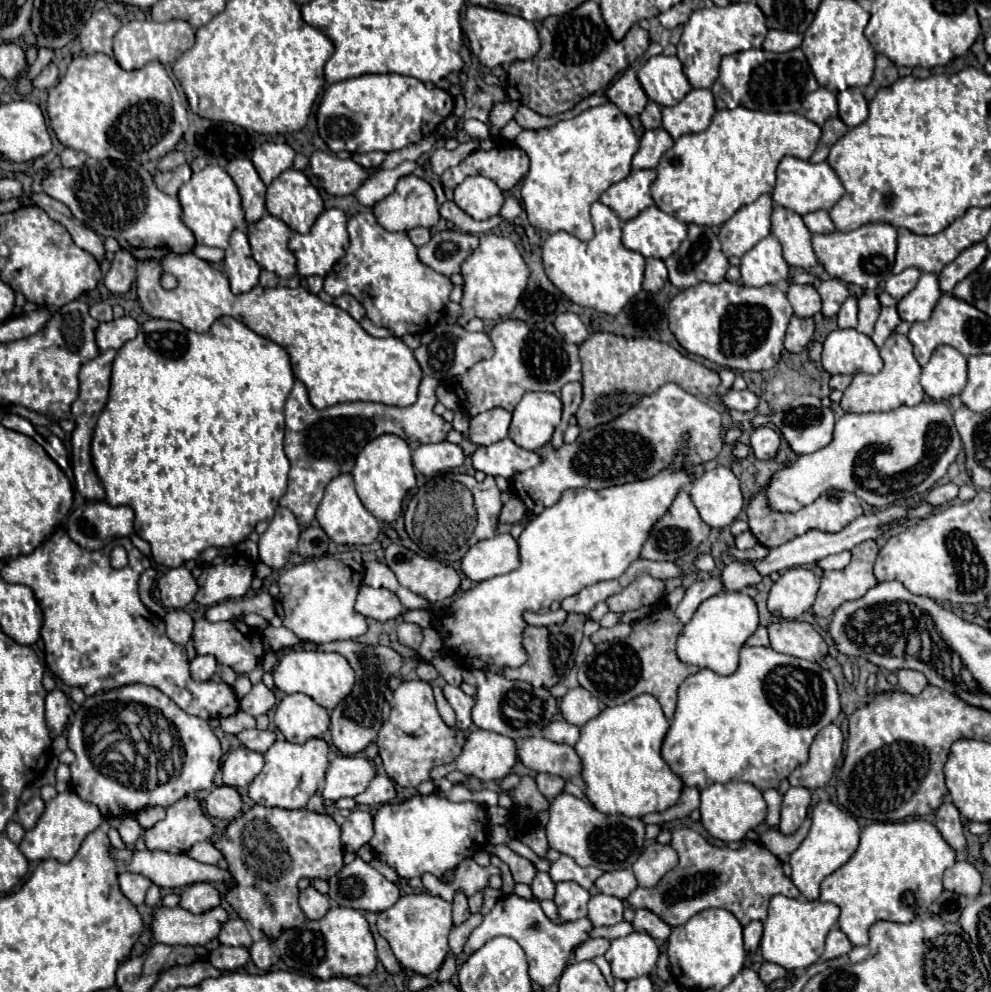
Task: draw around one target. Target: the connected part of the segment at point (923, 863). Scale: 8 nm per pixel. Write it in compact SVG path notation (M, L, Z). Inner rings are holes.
M906 820L906 822L874 822L862 830L860 846L852 858L820 884L820 900L832 902L840 908L838 926L854 946L868 944L868 928L878 920L912 922L916 916L928 912L930 904L942 892L942 874L954 864L954 850L946 844L942 834L932 822Z

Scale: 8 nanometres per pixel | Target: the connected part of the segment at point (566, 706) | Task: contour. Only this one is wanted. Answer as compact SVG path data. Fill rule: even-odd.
M582 686L568 690L568 694L560 700L560 712L566 722L574 726L584 726L588 720L600 714L600 702Z

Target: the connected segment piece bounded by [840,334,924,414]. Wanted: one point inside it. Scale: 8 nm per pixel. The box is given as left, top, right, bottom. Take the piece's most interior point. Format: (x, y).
(898, 384)

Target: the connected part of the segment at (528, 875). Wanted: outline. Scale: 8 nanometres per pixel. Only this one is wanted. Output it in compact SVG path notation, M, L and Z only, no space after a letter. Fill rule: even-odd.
M500 844L500 846L492 846L492 854L496 854L502 862L508 864L510 872L512 872L512 878L514 882L522 882L522 884L530 884L534 880L534 874L536 874L536 868L530 860L514 854L508 846Z

